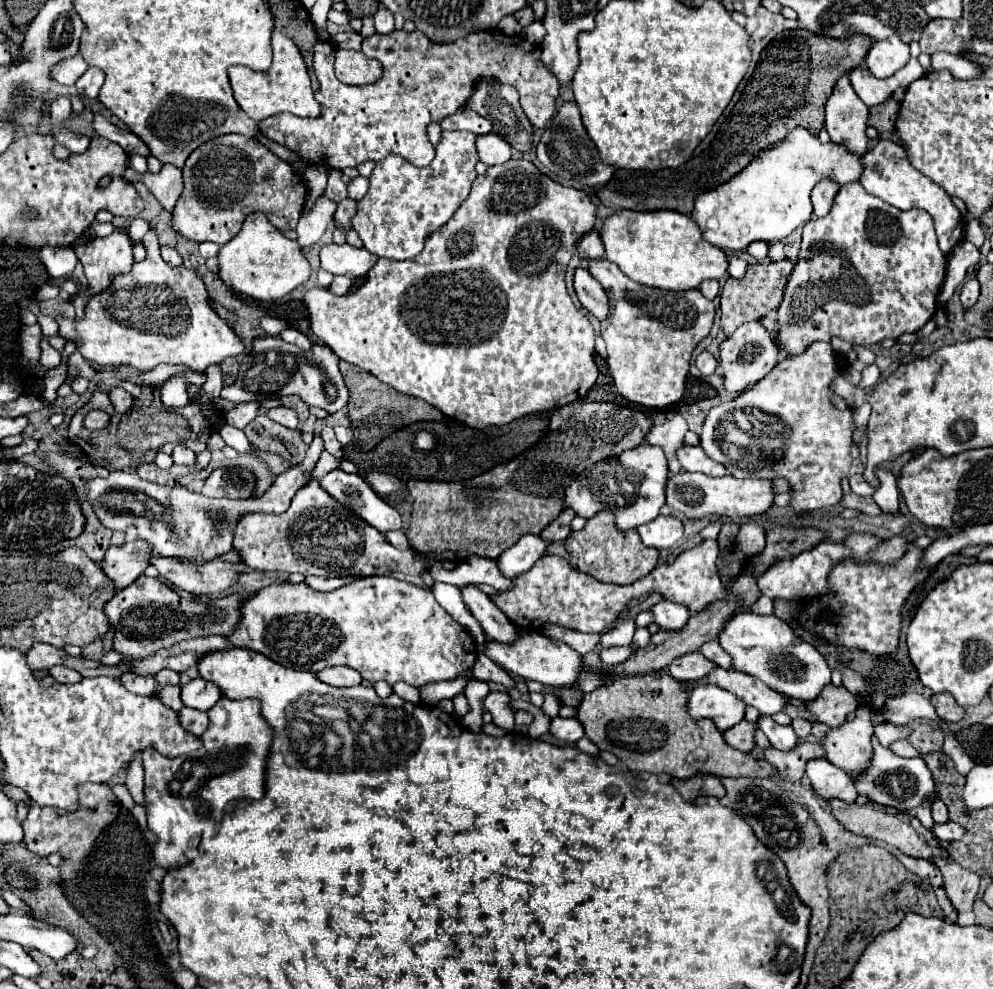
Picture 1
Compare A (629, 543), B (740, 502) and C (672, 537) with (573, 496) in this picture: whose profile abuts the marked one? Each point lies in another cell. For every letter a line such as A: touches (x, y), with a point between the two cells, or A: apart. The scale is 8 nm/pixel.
A: touches (613, 519)
B: touches (665, 488)
C: touches (647, 522)

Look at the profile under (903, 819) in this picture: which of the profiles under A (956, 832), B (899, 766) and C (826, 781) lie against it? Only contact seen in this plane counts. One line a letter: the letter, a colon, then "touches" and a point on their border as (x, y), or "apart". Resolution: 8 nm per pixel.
A: touches (935, 835)
B: touches (890, 807)
C: touches (842, 801)

